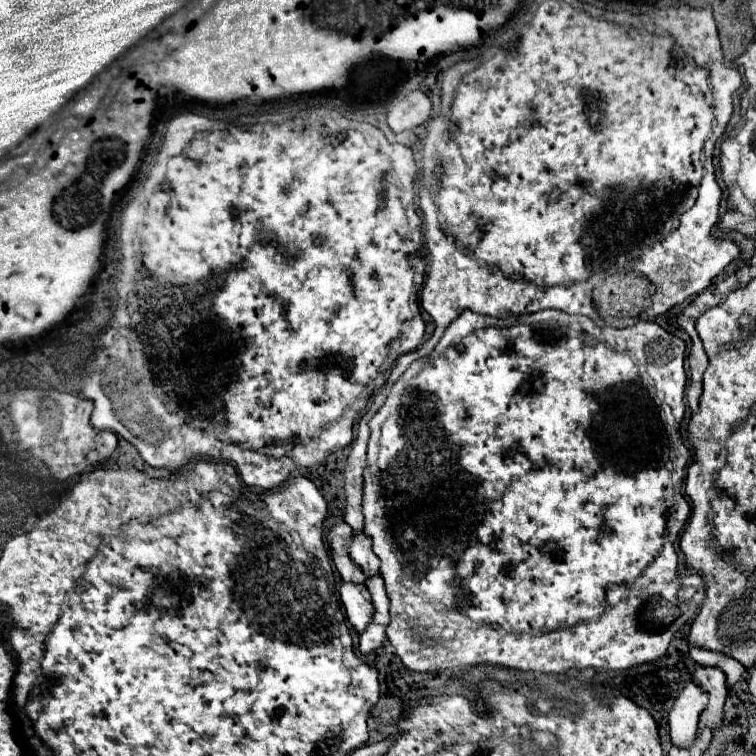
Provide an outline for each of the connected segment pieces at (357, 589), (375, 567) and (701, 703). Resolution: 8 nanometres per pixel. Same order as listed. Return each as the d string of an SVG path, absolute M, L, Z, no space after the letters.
M343 582L339 594L349 624L359 632L361 628L365 628L365 624L369 624L369 616L373 616L373 608L369 608L369 592L365 584Z
M365 530L351 534L349 552L353 560L363 568L363 572L379 572L379 560L371 550L371 538L365 534Z
M689 680L669 712L669 728L673 744L691 744L697 732L699 716L707 706L707 692L693 680Z

